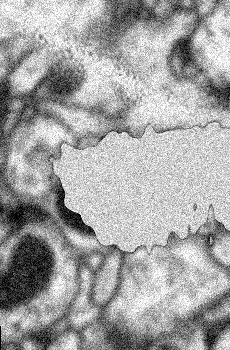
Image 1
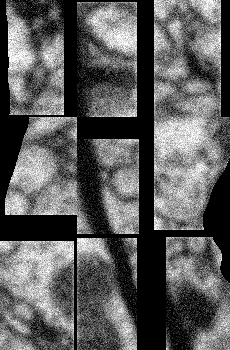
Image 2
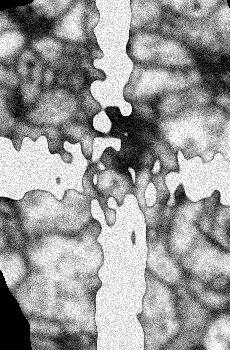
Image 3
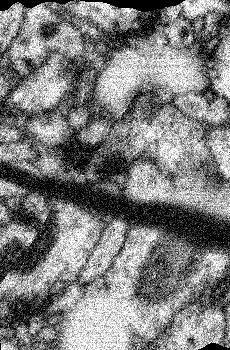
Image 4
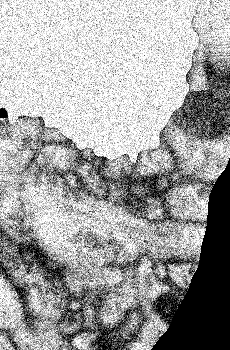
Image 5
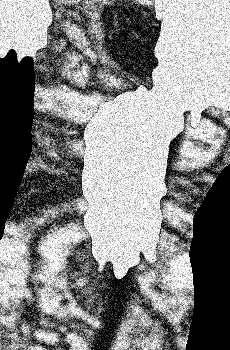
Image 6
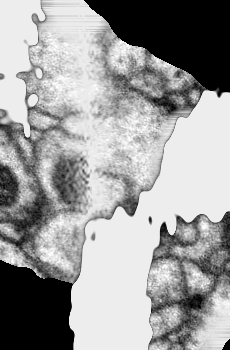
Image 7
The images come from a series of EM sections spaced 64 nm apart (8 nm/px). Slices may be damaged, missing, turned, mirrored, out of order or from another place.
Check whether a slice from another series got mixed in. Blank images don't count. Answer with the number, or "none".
6

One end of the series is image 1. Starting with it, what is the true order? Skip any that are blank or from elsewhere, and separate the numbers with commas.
1, 7, 3, 4, 2, 5

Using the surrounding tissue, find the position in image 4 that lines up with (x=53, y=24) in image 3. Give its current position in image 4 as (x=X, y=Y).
(x=117, y=33)

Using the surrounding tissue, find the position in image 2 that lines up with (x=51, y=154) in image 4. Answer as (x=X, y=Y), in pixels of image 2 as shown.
(x=121, y=101)

